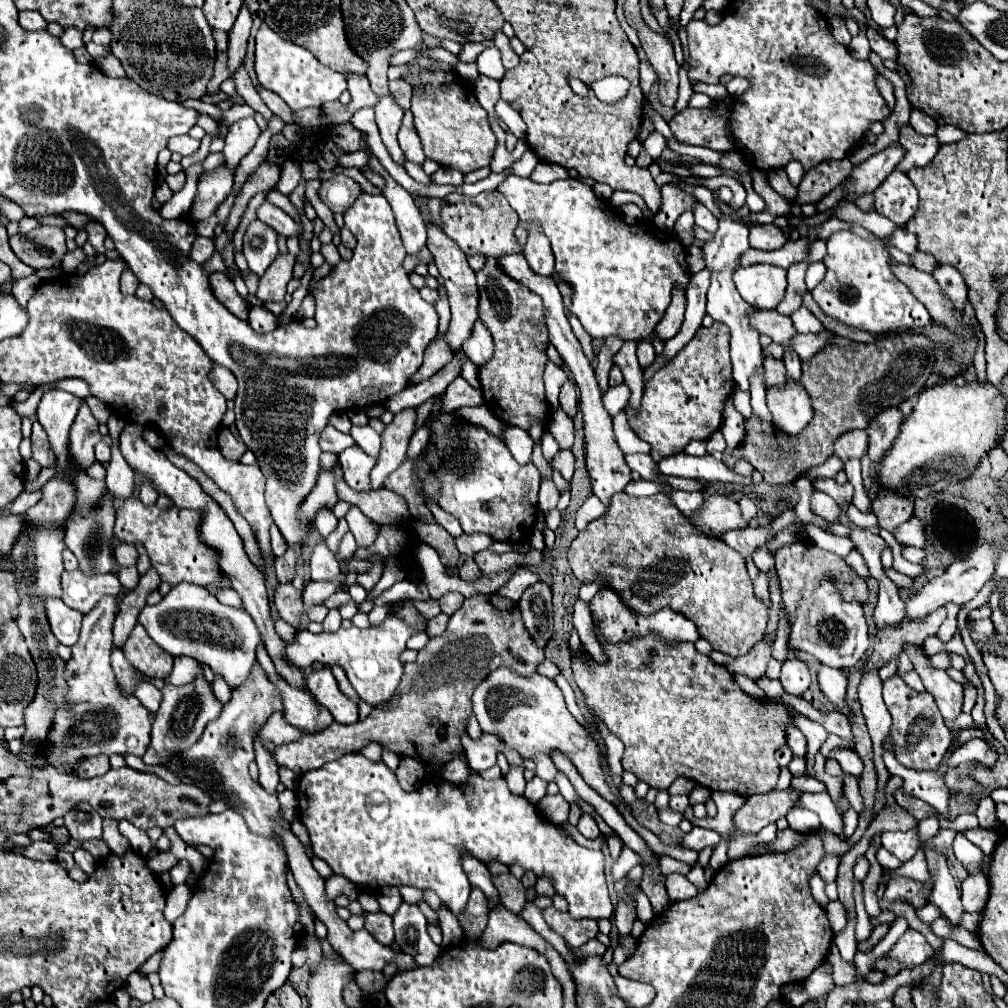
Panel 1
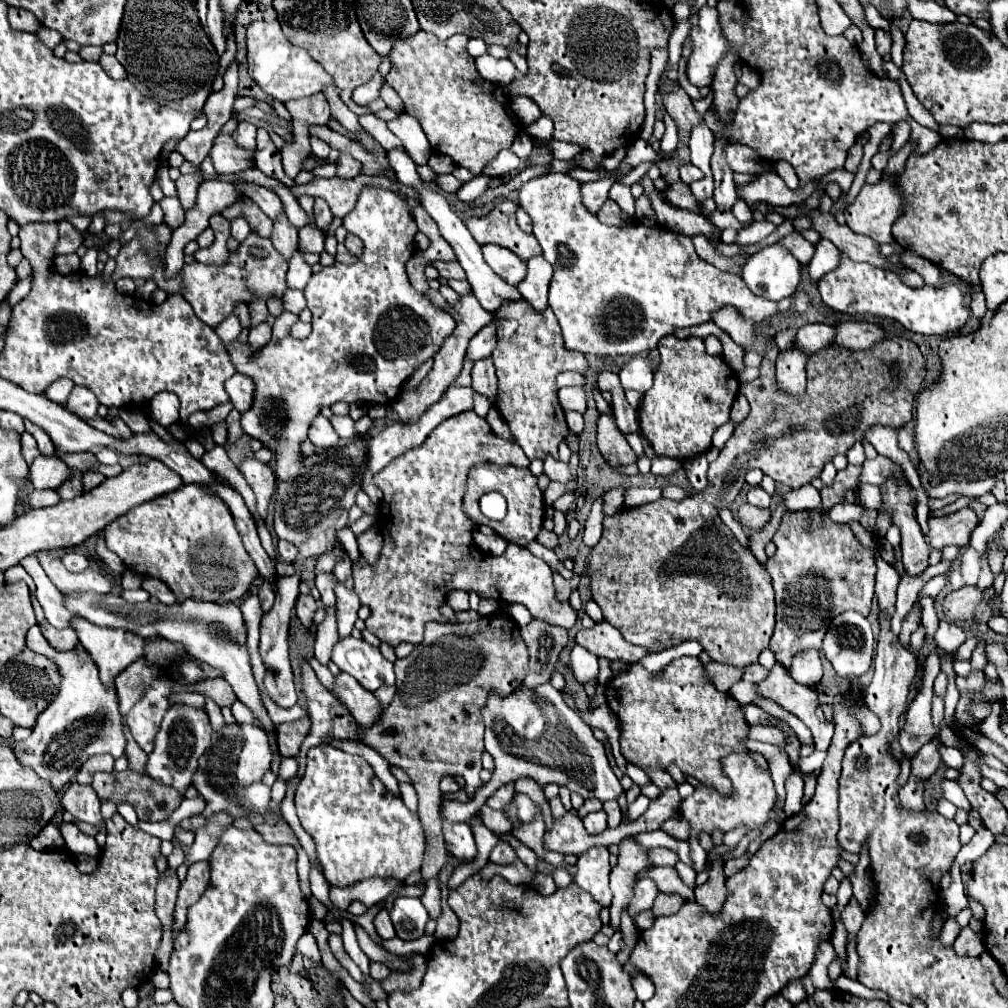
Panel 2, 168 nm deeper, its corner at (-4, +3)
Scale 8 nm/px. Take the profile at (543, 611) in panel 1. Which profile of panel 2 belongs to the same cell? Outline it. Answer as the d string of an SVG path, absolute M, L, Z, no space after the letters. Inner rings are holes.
M533 619L529 625L521 627L519 633L525 639L531 655L529 673L523 685L535 689L537 685L551 679L559 653L567 645L567 629L559 629L559 625L547 625L545 621Z

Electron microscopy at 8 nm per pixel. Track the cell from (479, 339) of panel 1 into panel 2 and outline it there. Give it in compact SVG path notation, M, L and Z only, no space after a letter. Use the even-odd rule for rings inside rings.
M485 357L483 361L475 361L473 365L473 385L475 391L487 395L491 403L495 403L495 393L497 393L497 375L495 375L495 365L493 357Z

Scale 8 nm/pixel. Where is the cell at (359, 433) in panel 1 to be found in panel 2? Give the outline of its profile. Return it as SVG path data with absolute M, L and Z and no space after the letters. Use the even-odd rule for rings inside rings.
M335 415L331 419L331 423L333 423L333 427L335 427L335 431L339 433L341 439L347 439L347 441L359 439L359 435L355 433L355 421L351 421L351 417L339 417L339 415Z

